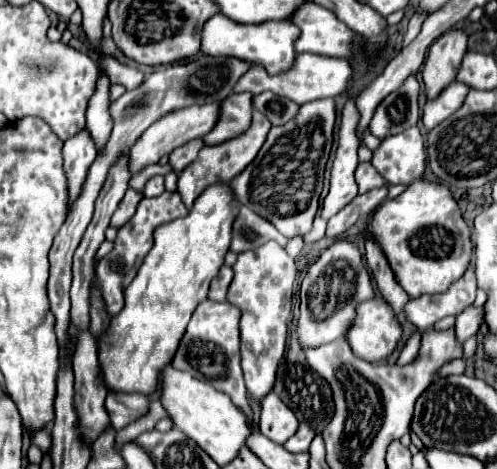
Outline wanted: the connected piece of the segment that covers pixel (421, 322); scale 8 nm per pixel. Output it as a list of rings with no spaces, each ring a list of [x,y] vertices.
[[[469,269],[445,293],[409,299],[409,303],[405,305],[405,317],[417,329],[427,331],[439,319],[443,319],[447,315],[459,315],[467,305],[471,305],[475,301],[475,291],[477,291],[475,271]]]

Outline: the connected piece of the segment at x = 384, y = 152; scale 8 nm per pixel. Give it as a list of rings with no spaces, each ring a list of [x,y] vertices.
[[[417,127],[385,137],[381,145],[373,151],[371,159],[379,175],[391,185],[397,183],[411,185],[413,181],[421,179],[425,161],[427,161],[425,141]]]

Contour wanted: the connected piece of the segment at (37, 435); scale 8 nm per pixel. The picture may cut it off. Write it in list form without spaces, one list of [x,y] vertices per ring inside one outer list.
[[[43,429],[33,433],[31,443],[37,445],[43,453],[48,453],[52,445],[52,436],[49,429]]]

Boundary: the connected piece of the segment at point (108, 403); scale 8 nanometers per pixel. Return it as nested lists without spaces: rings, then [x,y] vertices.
[[[109,391],[105,399],[105,409],[111,417],[111,425],[115,427],[115,431],[137,421],[143,413],[147,413],[147,407],[149,407],[149,399],[141,393]]]

